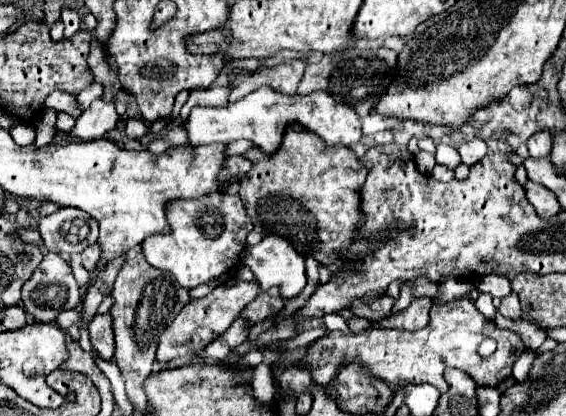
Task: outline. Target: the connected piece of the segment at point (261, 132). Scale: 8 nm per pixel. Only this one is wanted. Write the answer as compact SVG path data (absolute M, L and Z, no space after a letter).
M269 87L257 89L237 103L229 103L223 109L213 107L195 107L191 109L185 129L187 145L199 147L205 143L231 143L235 139L253 141L263 153L274 153L282 142L285 127L289 121L297 121L315 135L319 135L327 145L345 145L351 147L361 139L361 119L359 115L343 105L333 101L327 93L315 91L309 95L279 95Z

